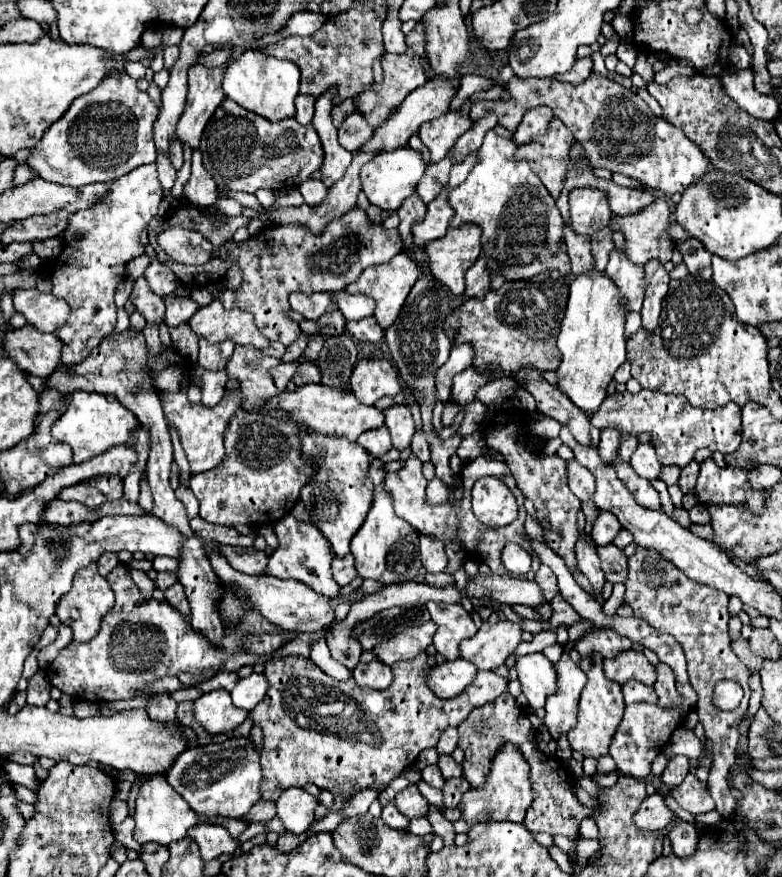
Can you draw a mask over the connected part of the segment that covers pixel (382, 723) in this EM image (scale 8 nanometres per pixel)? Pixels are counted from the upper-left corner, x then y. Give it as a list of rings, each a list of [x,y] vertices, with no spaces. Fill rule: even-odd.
[[[420,653],[410,661],[394,663],[394,681],[384,691],[362,689],[354,681],[334,681],[332,677],[326,677],[326,673],[322,673],[322,669],[314,665],[314,661],[296,655],[268,661],[264,675],[270,683],[270,689],[262,703],[258,703],[256,709],[250,713],[254,723],[260,723],[264,731],[262,799],[276,801],[284,789],[304,787],[306,783],[314,783],[316,787],[326,789],[334,795],[344,795],[344,805],[348,805],[352,797],[364,789],[380,793],[392,783],[392,779],[396,779],[406,767],[414,763],[420,751],[436,747],[438,737],[446,727],[458,727],[472,709],[494,701],[508,687],[508,681],[504,677],[498,677],[494,671],[480,671],[474,679],[474,685],[469,685],[464,693],[451,700],[438,699],[426,683],[426,673],[430,671],[426,659],[428,655]]]

